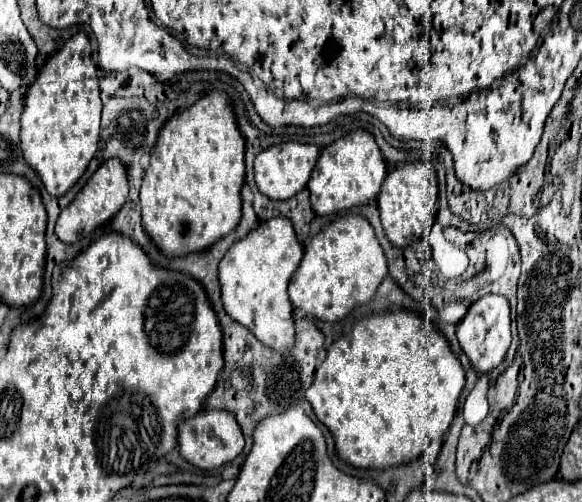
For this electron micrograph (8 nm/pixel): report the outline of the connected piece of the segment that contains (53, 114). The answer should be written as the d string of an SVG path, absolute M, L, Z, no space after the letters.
M80 31L48 59L36 81L30 85L22 111L20 141L24 159L40 175L52 197L62 197L86 171L98 149L100 113L102 101L98 73L92 61L92 45L86 33Z

